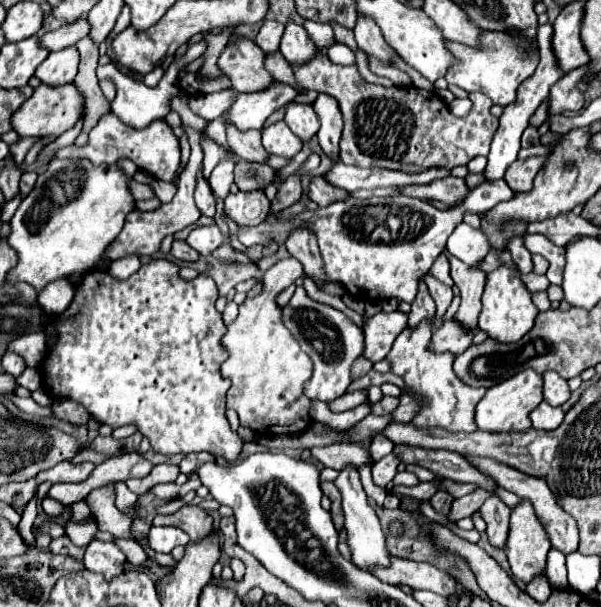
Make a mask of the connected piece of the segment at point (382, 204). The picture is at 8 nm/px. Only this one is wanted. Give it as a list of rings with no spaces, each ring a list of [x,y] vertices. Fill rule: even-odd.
[[[504,179],[484,181],[474,187],[470,195],[456,207],[438,209],[428,201],[414,199],[408,195],[396,197],[370,197],[370,199],[348,199],[338,201],[328,207],[318,207],[316,211],[304,211],[286,223],[264,221],[258,227],[244,227],[240,233],[240,241],[250,247],[256,243],[266,245],[268,239],[276,243],[284,243],[292,225],[306,225],[318,235],[320,255],[324,261],[324,273],[330,281],[342,283],[352,297],[362,301],[374,299],[402,299],[412,303],[418,291],[418,279],[428,273],[434,259],[446,247],[446,239],[454,231],[454,225],[464,219],[466,213],[484,213],[498,205],[500,201],[508,201],[512,197],[512,189]],[[394,217],[394,239],[390,239],[388,219]]]

